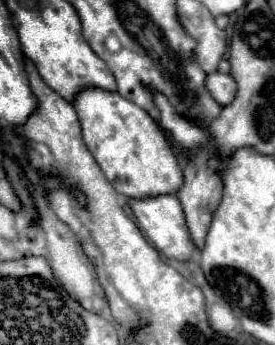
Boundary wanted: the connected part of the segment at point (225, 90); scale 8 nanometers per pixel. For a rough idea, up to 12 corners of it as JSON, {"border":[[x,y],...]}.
{"border":[[211,73],[205,81],[219,105],[229,105],[237,93],[231,75]]}

